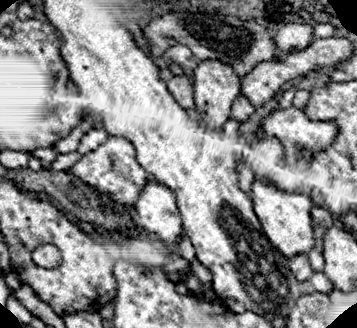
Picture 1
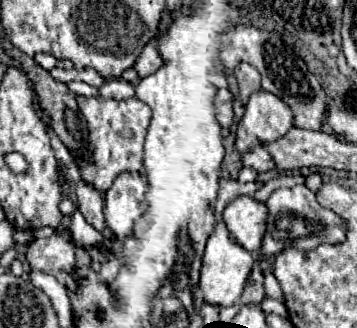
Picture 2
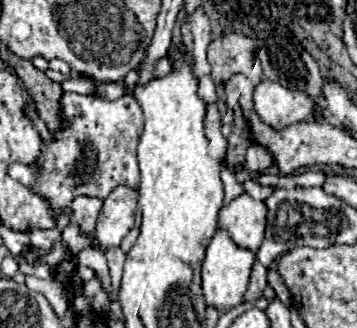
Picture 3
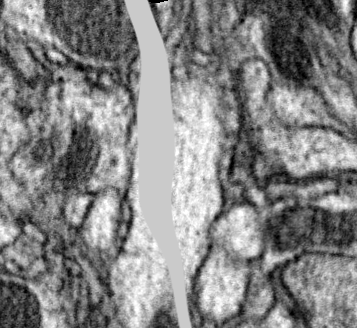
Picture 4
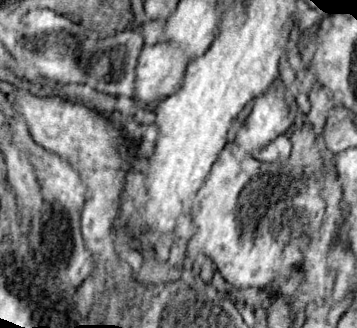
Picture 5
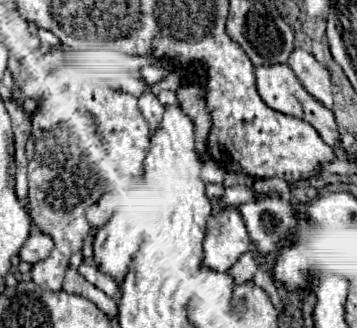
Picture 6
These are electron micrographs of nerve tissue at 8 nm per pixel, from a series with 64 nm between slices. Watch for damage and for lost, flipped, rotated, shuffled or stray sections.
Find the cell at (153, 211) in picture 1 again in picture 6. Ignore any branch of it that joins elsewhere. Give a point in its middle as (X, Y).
(116, 244)

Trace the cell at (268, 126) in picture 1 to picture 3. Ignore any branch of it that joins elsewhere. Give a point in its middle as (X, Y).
(303, 216)

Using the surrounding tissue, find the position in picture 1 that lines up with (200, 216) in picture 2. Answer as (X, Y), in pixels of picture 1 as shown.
(235, 199)

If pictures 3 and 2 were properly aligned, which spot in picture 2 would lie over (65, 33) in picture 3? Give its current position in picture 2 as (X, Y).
(70, 28)

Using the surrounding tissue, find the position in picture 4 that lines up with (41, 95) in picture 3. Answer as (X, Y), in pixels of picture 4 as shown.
(41, 86)

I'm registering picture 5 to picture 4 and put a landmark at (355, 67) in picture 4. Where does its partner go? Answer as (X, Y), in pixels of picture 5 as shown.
(0, 193)

